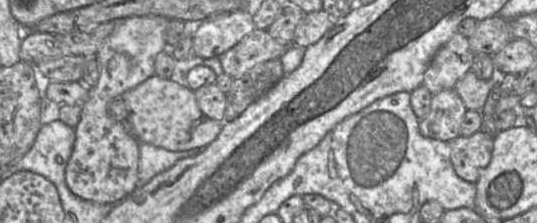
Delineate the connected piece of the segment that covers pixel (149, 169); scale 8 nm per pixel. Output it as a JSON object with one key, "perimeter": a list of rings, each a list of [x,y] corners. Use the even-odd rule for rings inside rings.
{"perimeter":[[[139,142],[140,158],[138,167],[138,186],[149,182],[154,176],[171,168],[178,160],[196,156],[203,149],[185,151],[159,150],[152,144]]]}

